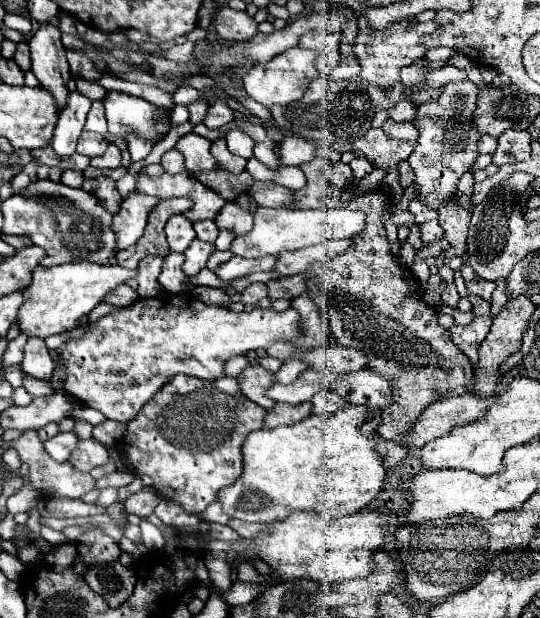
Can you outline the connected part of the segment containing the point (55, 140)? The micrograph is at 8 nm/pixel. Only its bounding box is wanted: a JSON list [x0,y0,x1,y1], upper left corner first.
[51,90,91,156]

